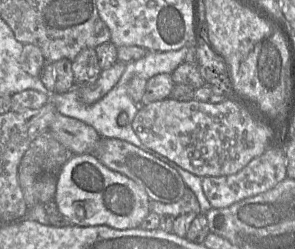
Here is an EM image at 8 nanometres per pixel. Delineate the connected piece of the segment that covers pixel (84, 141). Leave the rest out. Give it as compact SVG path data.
M57 112L49 126L55 139L73 155L93 153L101 136L90 125Z

